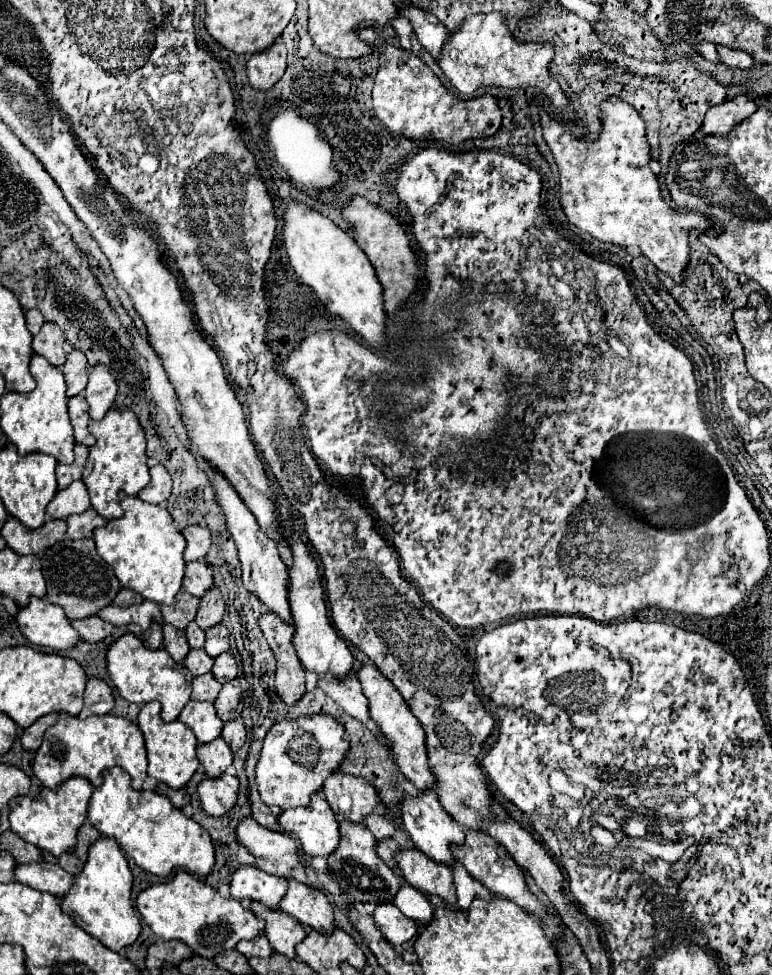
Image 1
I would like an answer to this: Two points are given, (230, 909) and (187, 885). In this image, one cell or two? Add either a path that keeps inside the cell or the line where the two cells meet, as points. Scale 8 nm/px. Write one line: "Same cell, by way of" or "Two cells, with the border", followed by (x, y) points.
Same cell, by way of (196, 912)

